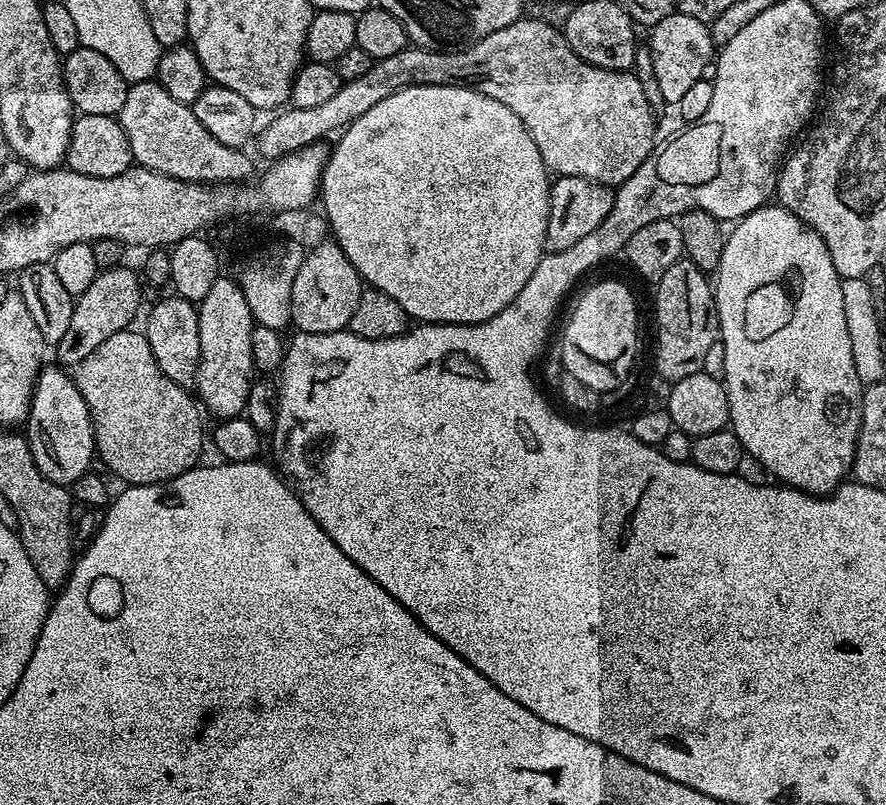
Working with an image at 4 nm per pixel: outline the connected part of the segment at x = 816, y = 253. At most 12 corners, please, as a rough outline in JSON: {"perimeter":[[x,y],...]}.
{"perimeter":[[785,208],[714,269],[730,431],[781,485],[849,475],[842,278]]}

